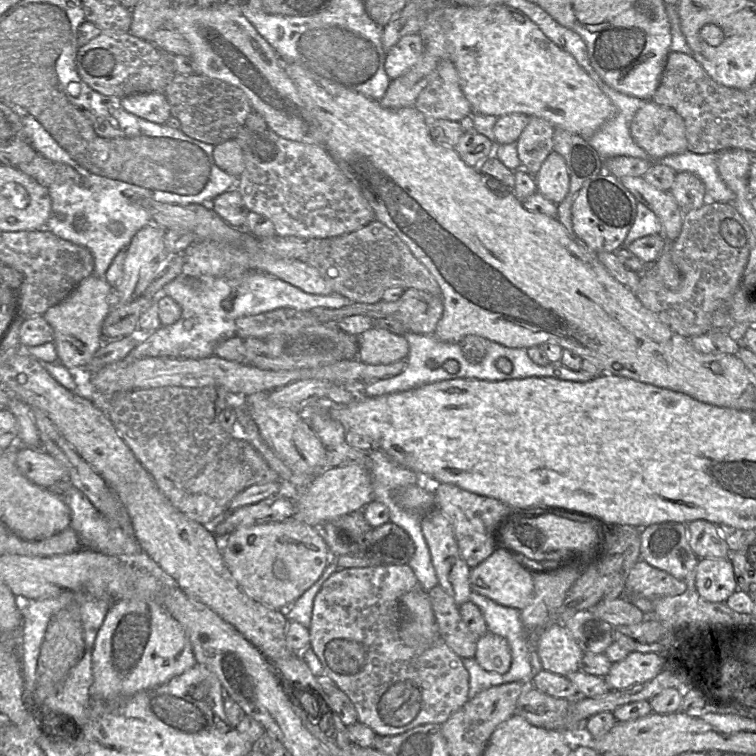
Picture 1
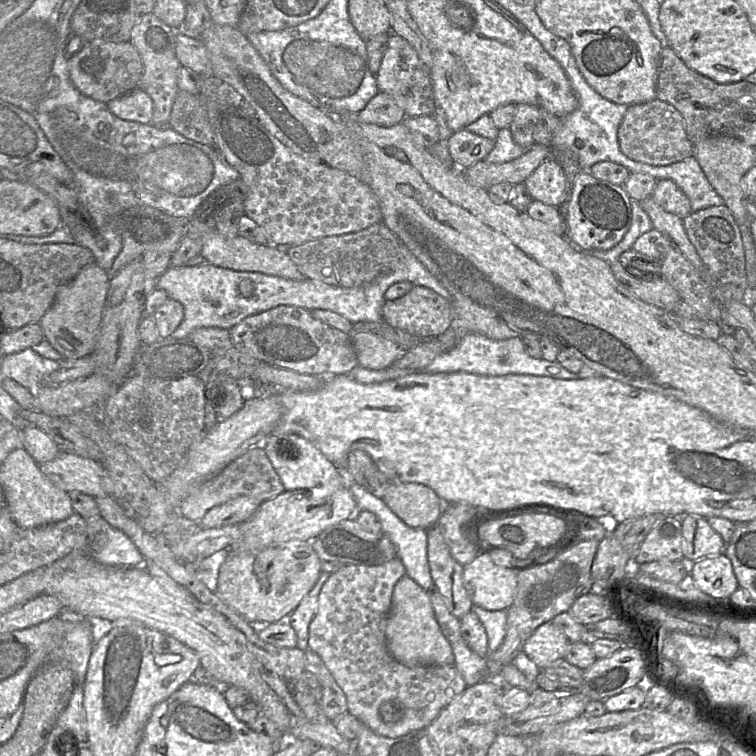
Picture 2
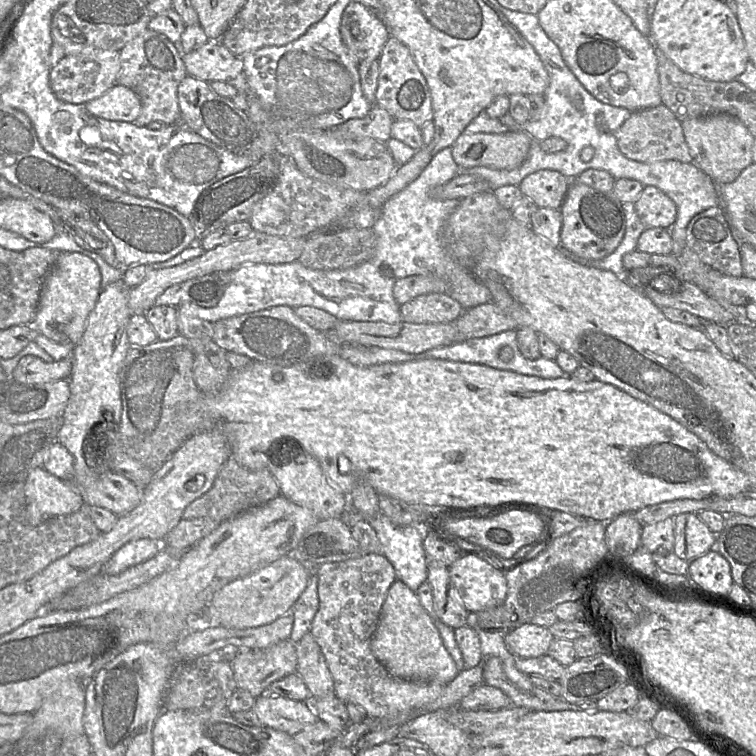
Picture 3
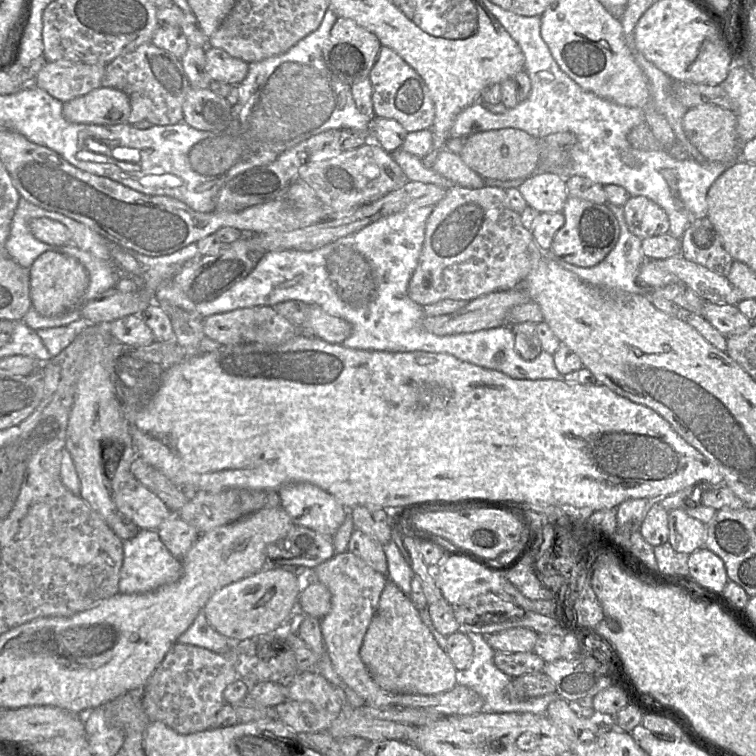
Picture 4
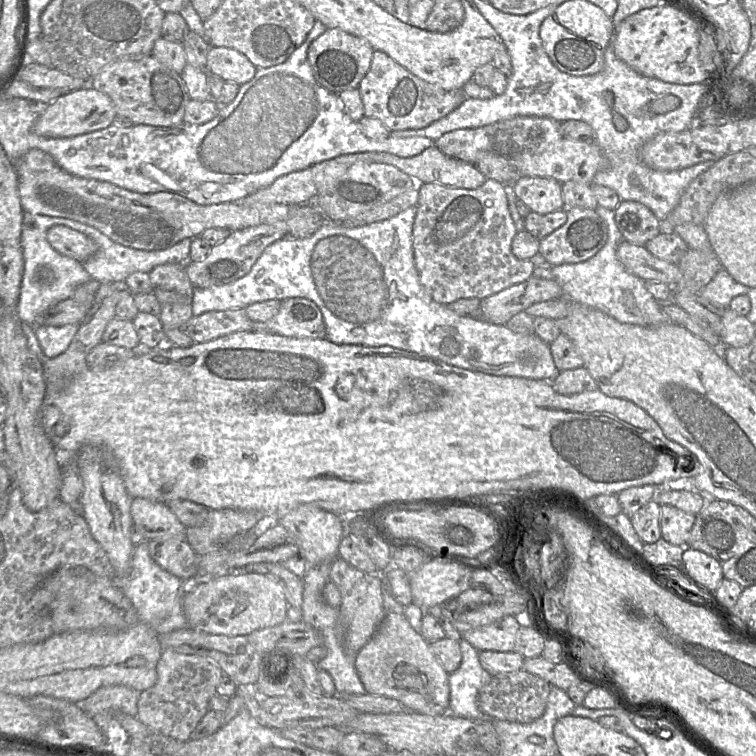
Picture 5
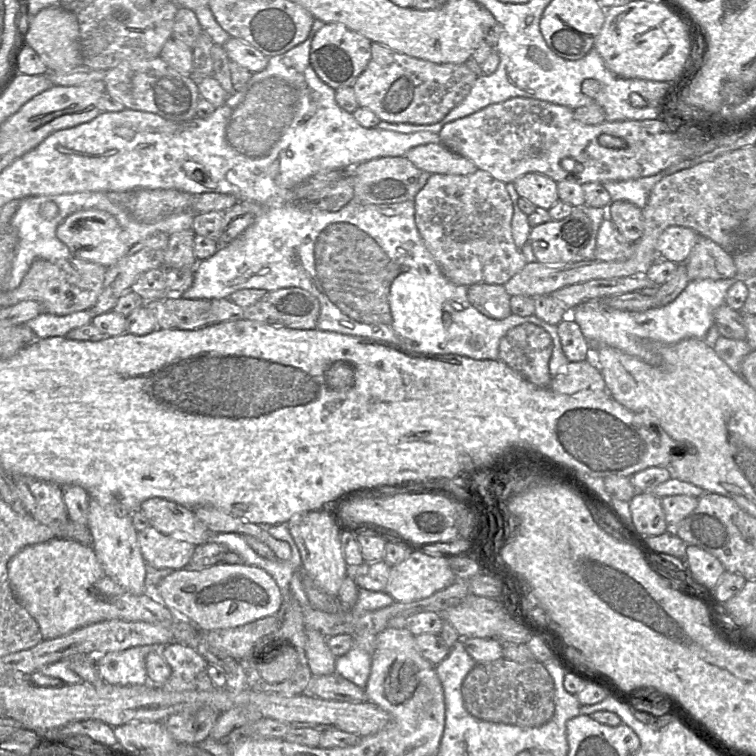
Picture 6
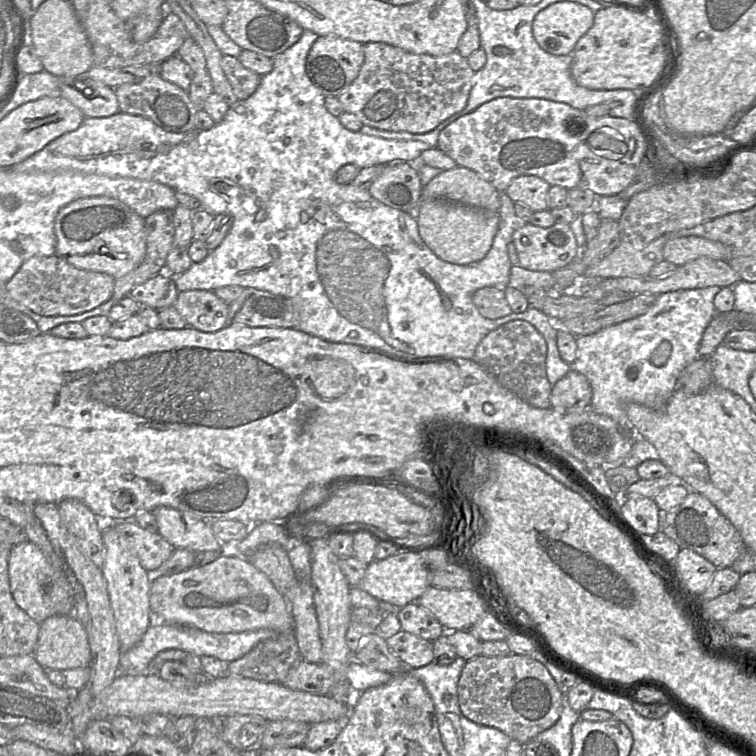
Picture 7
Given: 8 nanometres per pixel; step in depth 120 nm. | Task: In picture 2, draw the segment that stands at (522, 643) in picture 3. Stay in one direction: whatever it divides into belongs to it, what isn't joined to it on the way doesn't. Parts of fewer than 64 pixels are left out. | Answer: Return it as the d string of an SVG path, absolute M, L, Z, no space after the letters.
M550 622L540 625L524 643L522 651L540 671L559 659L564 659L570 642L565 634Z

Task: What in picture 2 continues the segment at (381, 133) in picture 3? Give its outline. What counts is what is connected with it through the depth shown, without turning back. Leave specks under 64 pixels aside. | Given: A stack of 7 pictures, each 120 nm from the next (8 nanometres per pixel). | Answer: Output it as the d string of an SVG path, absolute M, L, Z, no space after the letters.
M379 92L366 107L357 114L357 120L366 124L393 126L405 120L404 110L387 93Z

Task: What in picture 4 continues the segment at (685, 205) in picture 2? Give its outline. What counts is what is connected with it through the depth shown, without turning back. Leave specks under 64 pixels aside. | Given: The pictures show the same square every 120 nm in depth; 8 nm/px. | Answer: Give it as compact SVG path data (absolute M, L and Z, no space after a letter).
M644 196L630 197L623 211L629 231L641 240L669 233L666 212Z

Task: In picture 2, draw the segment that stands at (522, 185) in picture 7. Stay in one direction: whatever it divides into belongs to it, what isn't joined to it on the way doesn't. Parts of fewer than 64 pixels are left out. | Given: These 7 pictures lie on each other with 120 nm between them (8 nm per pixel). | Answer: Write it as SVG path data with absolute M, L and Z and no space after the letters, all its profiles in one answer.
M552 157L541 163L523 182L534 200L560 207L567 199L567 178L561 165Z

